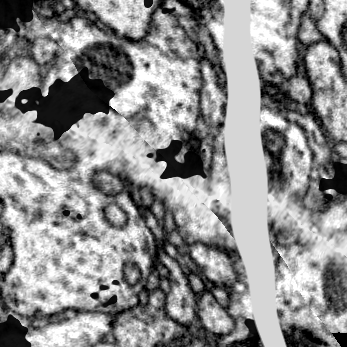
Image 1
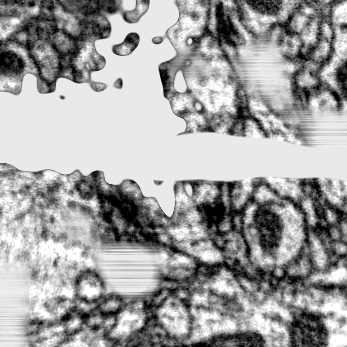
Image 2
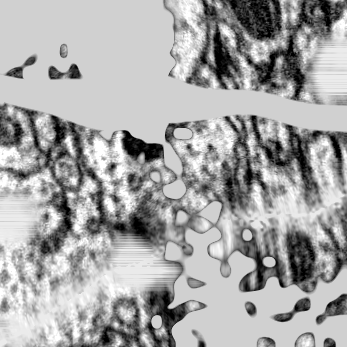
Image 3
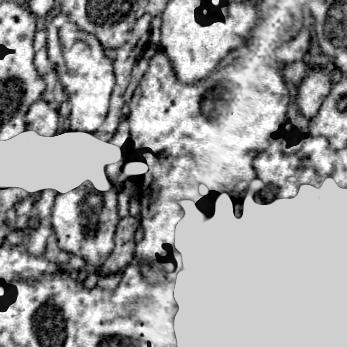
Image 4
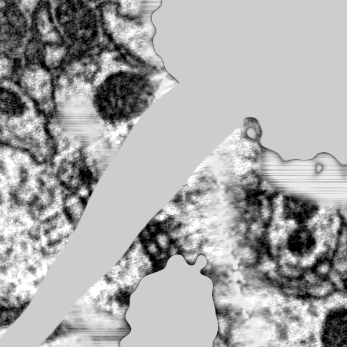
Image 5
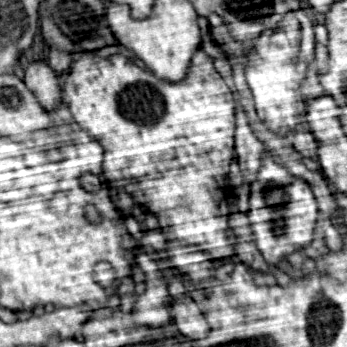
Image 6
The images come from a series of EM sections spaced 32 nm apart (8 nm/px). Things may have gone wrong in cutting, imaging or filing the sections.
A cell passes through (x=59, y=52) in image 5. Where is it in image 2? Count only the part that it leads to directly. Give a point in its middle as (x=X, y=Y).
(x=64, y=46)

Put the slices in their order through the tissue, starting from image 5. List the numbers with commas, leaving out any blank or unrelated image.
5, 1, 6, 4, 2, 3

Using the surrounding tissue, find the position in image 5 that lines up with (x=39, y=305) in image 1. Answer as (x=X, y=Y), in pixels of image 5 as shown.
(x=11, y=295)

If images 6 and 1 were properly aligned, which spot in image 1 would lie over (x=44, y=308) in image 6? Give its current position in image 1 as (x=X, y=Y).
(x=65, y=313)

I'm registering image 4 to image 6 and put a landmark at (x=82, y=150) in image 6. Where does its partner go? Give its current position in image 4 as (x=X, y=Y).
(x=275, y=160)

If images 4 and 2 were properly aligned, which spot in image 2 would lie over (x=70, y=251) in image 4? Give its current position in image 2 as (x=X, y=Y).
(x=288, y=263)

